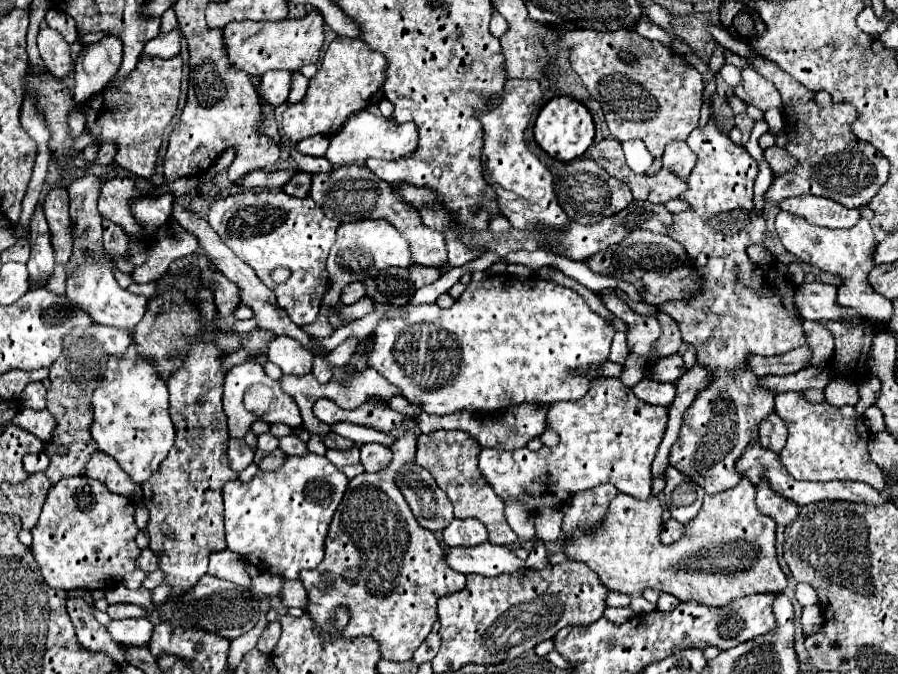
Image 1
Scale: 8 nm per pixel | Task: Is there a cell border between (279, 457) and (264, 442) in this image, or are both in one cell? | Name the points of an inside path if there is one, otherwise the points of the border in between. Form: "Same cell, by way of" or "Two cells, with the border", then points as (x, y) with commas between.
Two cells, with the border (258, 464), (262, 461), (264, 457), (266, 457), (270, 452), (276, 450), (278, 447)

